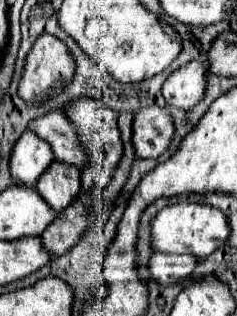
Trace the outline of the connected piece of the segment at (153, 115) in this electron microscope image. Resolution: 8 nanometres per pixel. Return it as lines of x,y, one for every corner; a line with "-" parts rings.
148,106
134,114
134,148
138,158
158,158
170,148
174,120
166,108

